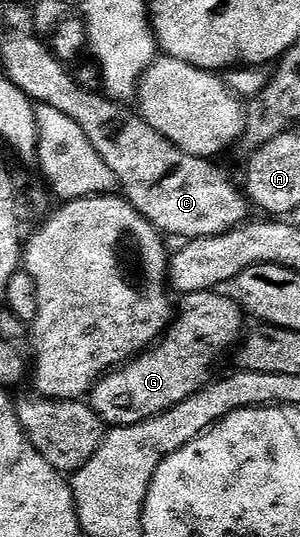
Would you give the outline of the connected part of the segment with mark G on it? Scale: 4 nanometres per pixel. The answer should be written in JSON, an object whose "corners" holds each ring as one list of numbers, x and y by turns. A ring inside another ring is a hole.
{"corners":[[220,291,196,292,184,297,165,329,160,340,152,348,146,348,140,356,128,364,105,373,96,381,87,403,106,425,126,428,144,420,155,418,191,398,214,379,213,367,217,359,242,339,241,316,243,309,232,295,220,296]]}

